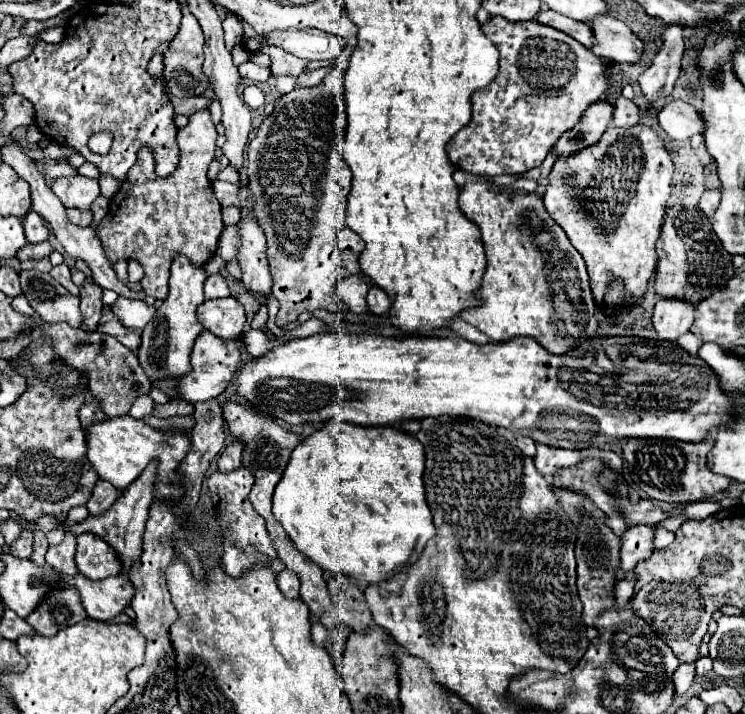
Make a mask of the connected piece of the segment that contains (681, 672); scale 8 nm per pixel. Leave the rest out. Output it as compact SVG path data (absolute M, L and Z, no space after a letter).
M692 662L692 664L680 664L680 668L678 668L678 670L676 670L676 674L674 674L676 696L684 694L684 692L690 688L690 684L692 684L694 676L696 676L696 664L694 664L694 662Z

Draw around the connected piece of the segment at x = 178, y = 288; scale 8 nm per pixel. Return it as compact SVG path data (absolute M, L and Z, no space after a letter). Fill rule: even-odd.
M180 256L172 262L168 298L156 310L154 320L150 320L146 324L146 328L142 332L142 344L138 348L138 362L152 384L158 380L164 380L164 378L182 378L188 372L192 372L192 366L190 366L192 344L204 332L204 326L200 326L198 318L196 318L196 308L204 302L202 286L204 286L206 278L208 276L204 272L204 266L196 268L184 256ZM160 330L166 330L166 340L162 342L162 346L158 350L154 350L152 344L154 344L154 338L158 336Z

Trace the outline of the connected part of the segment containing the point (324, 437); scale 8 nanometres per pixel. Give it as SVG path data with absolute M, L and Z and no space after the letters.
M328 420L322 430L302 440L274 490L274 516L294 546L322 570L356 582L378 584L388 580L396 568L410 562L416 544L420 548L434 536L432 512L424 496L424 446L416 436L396 428L360 428Z

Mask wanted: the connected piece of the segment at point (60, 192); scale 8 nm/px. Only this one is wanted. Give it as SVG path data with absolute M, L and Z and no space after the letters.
M72 176L72 178L54 178L52 192L60 198L66 208L88 210L90 204L100 196L98 180Z

